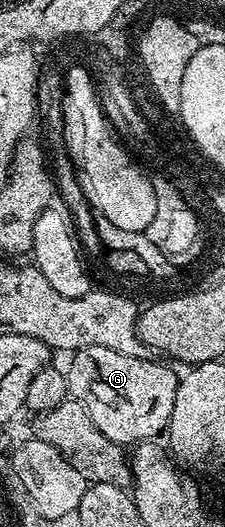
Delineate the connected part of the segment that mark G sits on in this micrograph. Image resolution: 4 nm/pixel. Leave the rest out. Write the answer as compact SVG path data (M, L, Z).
M85 347L76 349L70 354L71 366L66 366L68 394L85 411L89 411L89 419L97 423L97 431L105 435L113 443L124 447L134 447L141 441L149 441L166 430L167 421L173 415L173 399L177 399L177 387L180 374L174 373L167 365L159 361L151 361L147 357L121 355L121 351L109 351L109 347Z

